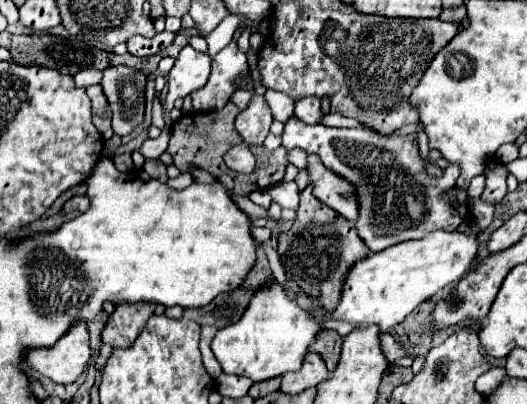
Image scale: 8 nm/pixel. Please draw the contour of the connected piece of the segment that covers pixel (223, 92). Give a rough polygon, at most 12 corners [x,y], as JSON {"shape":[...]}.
{"shape":[[232,41],[212,57],[206,87],[192,93],[194,111],[222,109],[234,79],[250,67]]}

